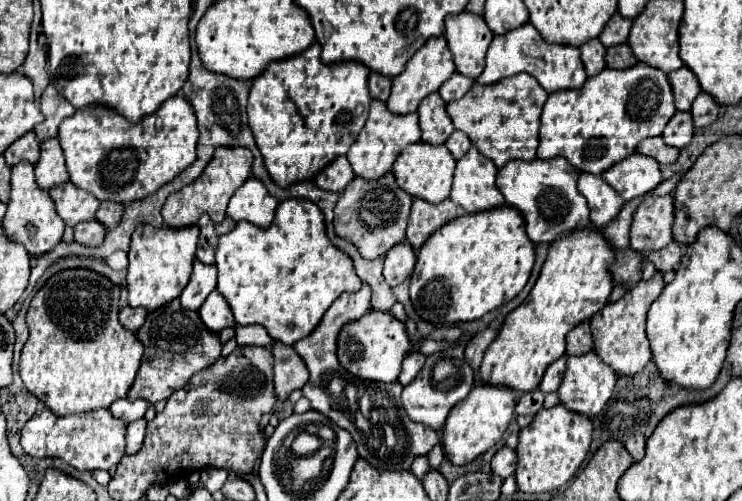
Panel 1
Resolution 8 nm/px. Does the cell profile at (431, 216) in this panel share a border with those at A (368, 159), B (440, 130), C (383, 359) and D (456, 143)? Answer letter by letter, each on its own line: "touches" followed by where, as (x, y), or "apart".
A: apart
B: apart
C: apart
D: apart

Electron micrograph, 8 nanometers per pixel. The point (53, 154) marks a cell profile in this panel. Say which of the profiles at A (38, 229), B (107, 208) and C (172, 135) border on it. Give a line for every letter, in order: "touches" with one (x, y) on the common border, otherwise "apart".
A: touches (37, 182)
B: apart
C: touches (63, 157)

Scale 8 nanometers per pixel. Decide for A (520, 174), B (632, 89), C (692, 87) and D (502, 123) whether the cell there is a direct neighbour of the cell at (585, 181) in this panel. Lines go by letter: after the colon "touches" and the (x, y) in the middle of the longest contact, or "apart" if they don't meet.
A: touches (583, 197)
B: touches (589, 172)
C: apart
D: apart

